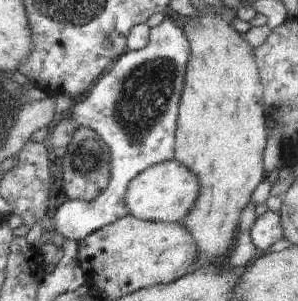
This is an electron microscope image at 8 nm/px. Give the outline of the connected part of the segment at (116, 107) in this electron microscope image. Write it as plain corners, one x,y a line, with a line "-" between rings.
167,16
161,24
150,29
150,40
140,50
128,50
119,56
111,69
103,74
79,100
69,114
79,126
95,131
109,148
111,177
108,186
93,200
68,200
53,212
53,227
65,240
81,242
94,231
129,215
125,203
131,180
148,167
174,159
179,99
184,88
190,43
185,32

